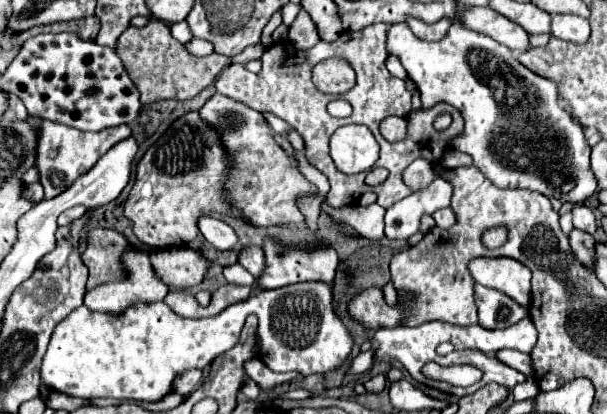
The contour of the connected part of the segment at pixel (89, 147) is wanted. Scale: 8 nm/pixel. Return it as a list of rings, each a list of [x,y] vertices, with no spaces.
[[[41,121],[41,135],[37,145],[37,169],[41,177],[41,185],[45,189],[45,197],[57,197],[67,187],[73,185],[73,181],[87,173],[115,143],[127,139],[131,135],[129,125],[119,125],[111,129],[103,129],[97,133],[83,133],[75,127],[55,123],[55,121]]]

